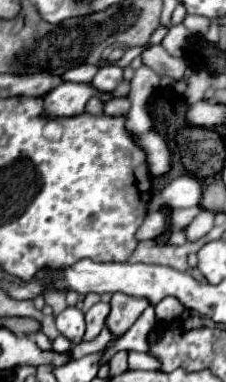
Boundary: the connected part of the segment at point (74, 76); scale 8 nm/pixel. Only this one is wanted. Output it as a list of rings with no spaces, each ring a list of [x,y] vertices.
[[[84,64],[84,66],[76,66],[72,70],[68,70],[66,74],[62,74],[62,80],[70,80],[70,82],[86,82],[90,84],[92,76],[98,72],[96,64]]]

